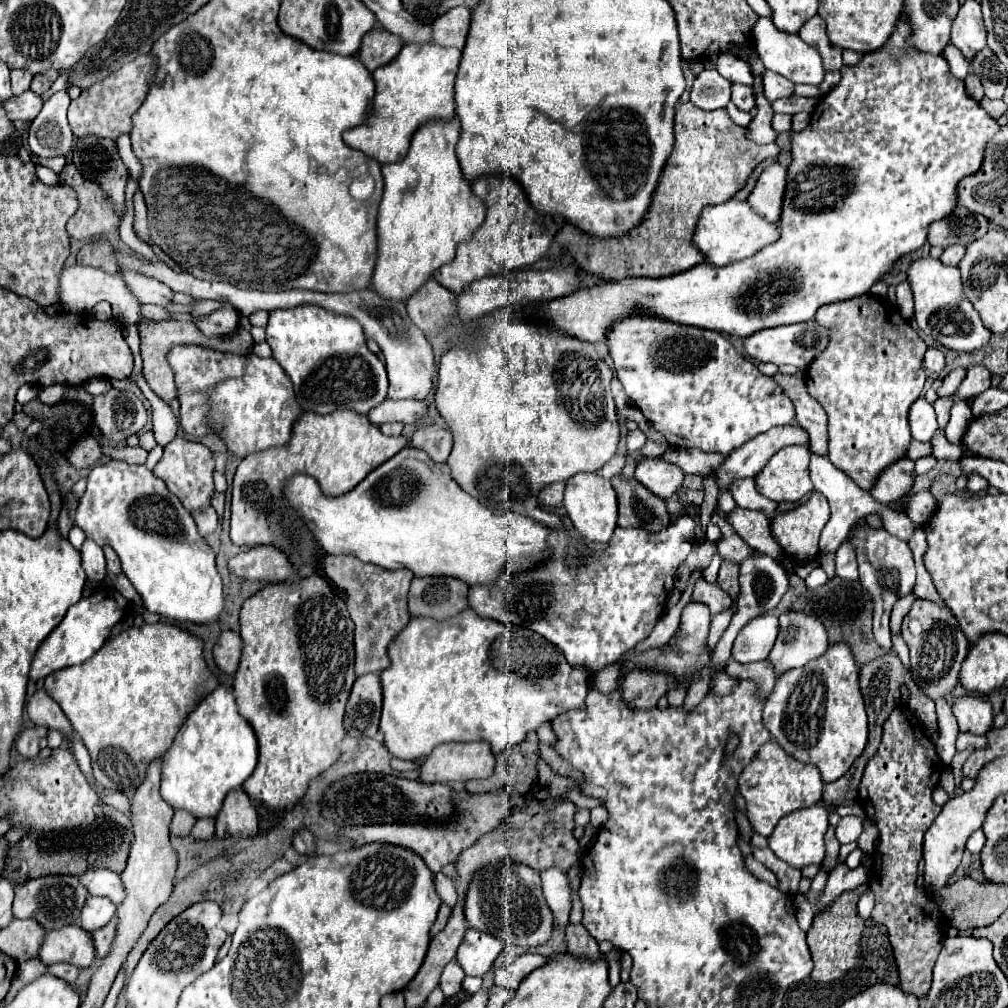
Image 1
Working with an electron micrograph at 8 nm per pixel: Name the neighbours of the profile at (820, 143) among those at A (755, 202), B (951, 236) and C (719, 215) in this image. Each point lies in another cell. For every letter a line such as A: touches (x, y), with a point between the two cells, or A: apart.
A: touches (783, 195)
B: touches (938, 220)
C: touches (750, 255)

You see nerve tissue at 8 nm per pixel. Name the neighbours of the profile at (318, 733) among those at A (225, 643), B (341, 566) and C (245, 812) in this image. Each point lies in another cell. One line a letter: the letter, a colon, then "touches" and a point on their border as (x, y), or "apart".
A: touches (241, 651)
B: touches (353, 636)
C: touches (247, 795)

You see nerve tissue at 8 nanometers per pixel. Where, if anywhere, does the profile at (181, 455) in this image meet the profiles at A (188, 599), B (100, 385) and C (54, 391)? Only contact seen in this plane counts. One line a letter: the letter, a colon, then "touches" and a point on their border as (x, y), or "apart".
A: touches (171, 492)
B: apart
C: apart

